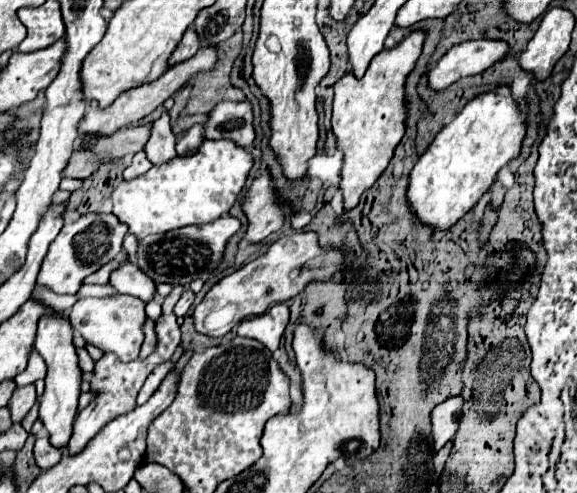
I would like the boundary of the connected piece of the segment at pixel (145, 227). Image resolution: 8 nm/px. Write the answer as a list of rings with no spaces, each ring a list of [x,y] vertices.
[[[205,140],[203,146],[191,154],[191,156],[177,156],[161,166],[153,166],[147,174],[131,180],[131,182],[121,182],[111,198],[113,198],[113,214],[129,226],[129,232],[133,232],[139,240],[143,240],[149,234],[155,232],[169,232],[177,230],[181,226],[189,224],[207,224],[213,222],[233,208],[233,204],[239,200],[239,192],[247,182],[247,176],[253,168],[253,156],[243,148],[237,146],[235,142],[229,140]]]

